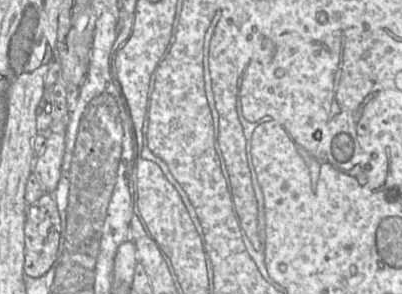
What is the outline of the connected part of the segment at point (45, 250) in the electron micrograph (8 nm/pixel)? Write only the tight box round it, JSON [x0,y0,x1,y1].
[24,194,61,278]

